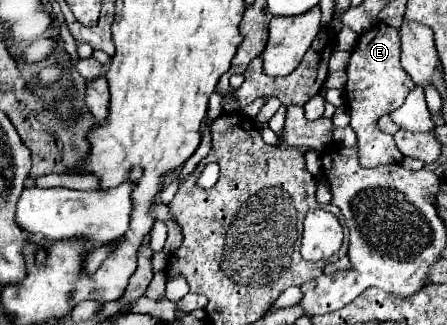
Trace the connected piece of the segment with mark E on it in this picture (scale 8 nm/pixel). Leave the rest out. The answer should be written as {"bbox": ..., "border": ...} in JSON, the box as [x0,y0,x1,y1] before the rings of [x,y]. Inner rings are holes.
{"bbox":[344,23,414,168],"border":[[[378,23],[364,35],[360,35],[358,45],[354,47],[348,67],[348,81],[344,87],[346,105],[350,111],[350,127],[357,136],[358,156],[360,165],[373,168],[379,165],[399,163],[403,155],[398,150],[393,136],[381,132],[376,123],[382,115],[400,107],[414,87],[410,75],[400,65],[400,39],[398,31],[390,25]]]}

